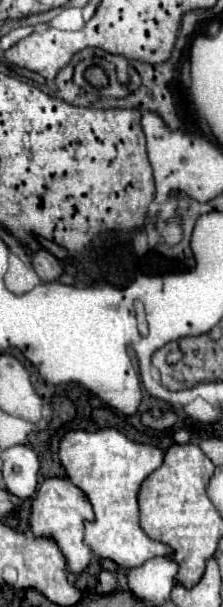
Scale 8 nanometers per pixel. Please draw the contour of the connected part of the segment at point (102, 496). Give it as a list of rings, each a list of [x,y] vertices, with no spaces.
[[[115,428],[99,432],[73,430],[63,436],[59,458],[69,480],[83,490],[95,510],[95,522],[85,524],[85,544],[95,552],[95,556],[113,560],[117,566],[129,570],[151,558],[173,554],[167,544],[151,540],[139,526],[137,494],[145,478],[163,464],[163,452],[159,448],[137,444]]]

